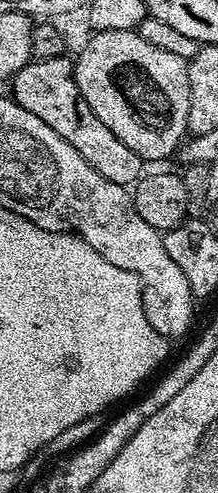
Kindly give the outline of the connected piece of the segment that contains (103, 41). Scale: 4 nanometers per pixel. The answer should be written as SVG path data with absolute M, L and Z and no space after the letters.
M135 30L102 32L101 34L93 33L91 37L92 39L81 48L80 55L75 55L74 65L76 68L76 83L86 100L86 104L90 104L94 116L98 116L98 120L102 120L102 124L106 124L106 128L110 128L110 132L114 132L114 136L118 136L118 140L122 140L122 144L126 144L126 148L130 148L130 152L138 152L138 156L144 159L145 163L160 162L163 158L170 157L175 150L177 153L188 134L188 117L190 116L188 62L185 59L174 56L171 52L162 52L162 48L154 48L154 44L142 40L142 36Z

